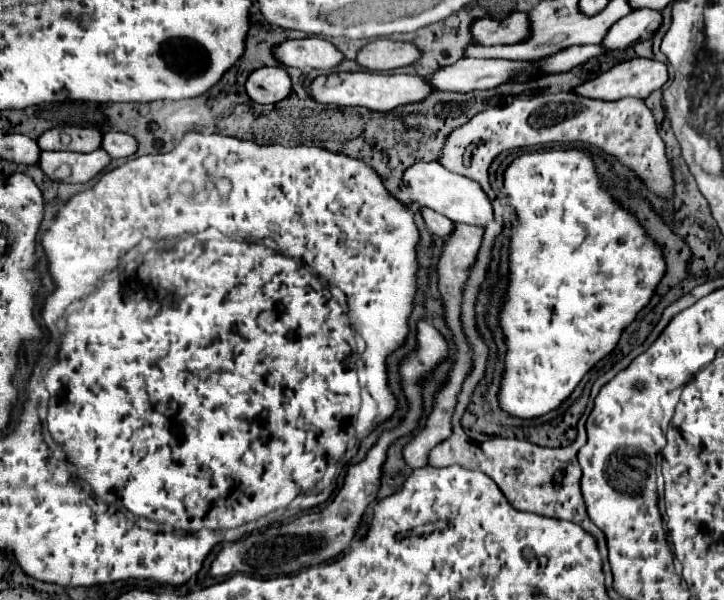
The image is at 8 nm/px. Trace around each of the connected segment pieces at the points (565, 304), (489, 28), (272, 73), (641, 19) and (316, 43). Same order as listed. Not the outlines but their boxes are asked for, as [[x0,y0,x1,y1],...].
[[499,148,665,418],[475,12,531,46],[245,66,291,104],[601,8,663,50],[275,38,343,70]]

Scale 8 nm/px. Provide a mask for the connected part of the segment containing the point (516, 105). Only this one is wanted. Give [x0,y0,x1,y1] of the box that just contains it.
[439,92,673,200]

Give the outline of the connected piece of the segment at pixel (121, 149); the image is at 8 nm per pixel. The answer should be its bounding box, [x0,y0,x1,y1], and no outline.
[101,132,137,158]

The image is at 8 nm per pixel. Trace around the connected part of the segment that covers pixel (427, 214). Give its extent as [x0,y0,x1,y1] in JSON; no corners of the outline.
[423,208,455,238]

